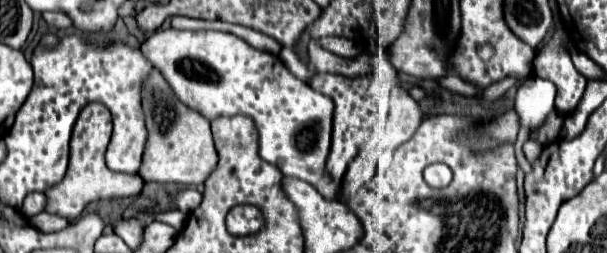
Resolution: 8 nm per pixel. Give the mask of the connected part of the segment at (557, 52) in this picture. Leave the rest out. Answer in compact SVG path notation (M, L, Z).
M556 27L552 39L534 59L534 73L556 85L556 109L570 113L584 93L584 75L576 71L570 55L560 47L562 37L562 29Z

